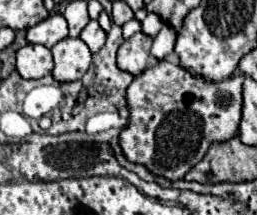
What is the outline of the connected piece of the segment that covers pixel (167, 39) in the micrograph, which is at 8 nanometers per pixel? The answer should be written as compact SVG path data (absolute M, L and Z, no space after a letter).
M165 24L165 26L161 28L161 32L155 36L155 42L153 42L151 54L153 54L157 60L167 58L169 54L173 54L175 40L177 40L177 32L175 32L171 26Z

